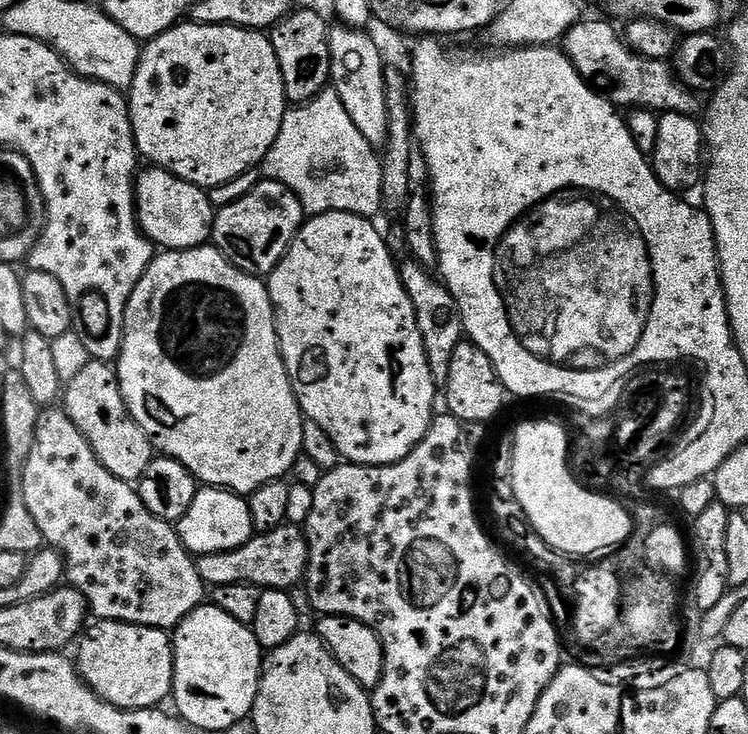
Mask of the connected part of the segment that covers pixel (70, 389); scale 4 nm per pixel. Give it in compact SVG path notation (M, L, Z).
M89 359L88 365L73 380L67 381L62 392L62 407L110 474L129 482L142 478L146 466L150 466L154 458L152 440L128 412L116 369L111 363Z

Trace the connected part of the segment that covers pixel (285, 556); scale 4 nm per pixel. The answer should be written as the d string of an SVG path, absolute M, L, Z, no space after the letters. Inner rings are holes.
M296 526L275 528L253 535L252 539L238 546L238 550L199 557L196 560L196 569L205 586L212 588L231 584L252 584L261 590L291 590L305 579L308 570L308 538Z

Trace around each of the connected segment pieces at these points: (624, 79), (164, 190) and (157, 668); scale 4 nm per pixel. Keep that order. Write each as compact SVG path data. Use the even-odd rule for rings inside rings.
M581 18L564 36L562 50L581 78L589 82L605 80L612 84L610 99L617 106L630 104L637 109L651 109L656 114L681 112L684 116L695 117L702 108L701 97L676 75L673 65L663 60L639 56L630 50L618 28L611 24L613 21L608 20Z
M148 166L136 177L136 221L147 240L160 250L199 248L209 243L214 209L208 193L164 168Z
M96 620L93 625L79 637L80 649L74 655L75 666L90 690L106 703L124 710L160 708L163 700L171 697L174 682L171 635L162 628L117 620Z

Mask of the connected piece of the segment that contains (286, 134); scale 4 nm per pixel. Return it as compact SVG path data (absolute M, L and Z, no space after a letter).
M330 86L310 103L289 107L283 116L274 145L261 160L260 172L265 179L278 181L295 193L305 215L309 217L328 212L346 212L364 219L373 219L383 209L381 157L375 145L368 143L359 133L358 126L354 125L346 111L346 106Z

